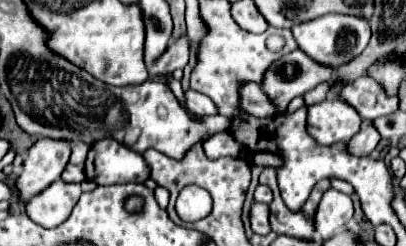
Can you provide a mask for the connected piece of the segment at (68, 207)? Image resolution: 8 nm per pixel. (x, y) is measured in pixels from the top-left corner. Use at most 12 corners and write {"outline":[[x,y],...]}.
{"outline":[[57,179],[25,205],[41,227],[59,227],[71,215],[81,185]]}

